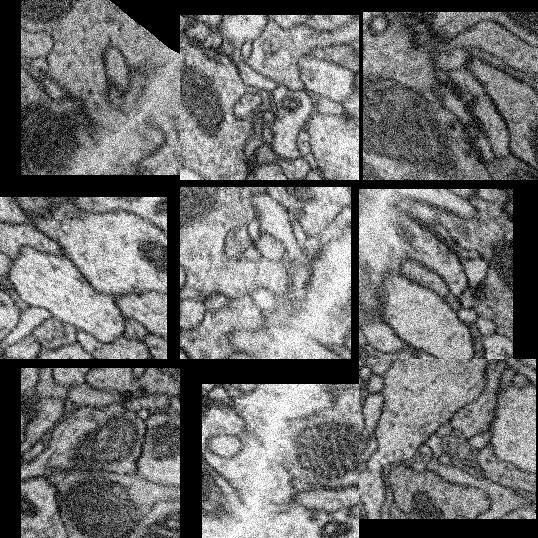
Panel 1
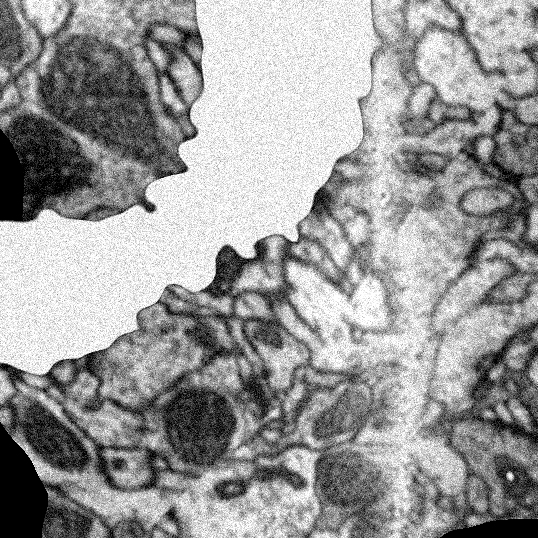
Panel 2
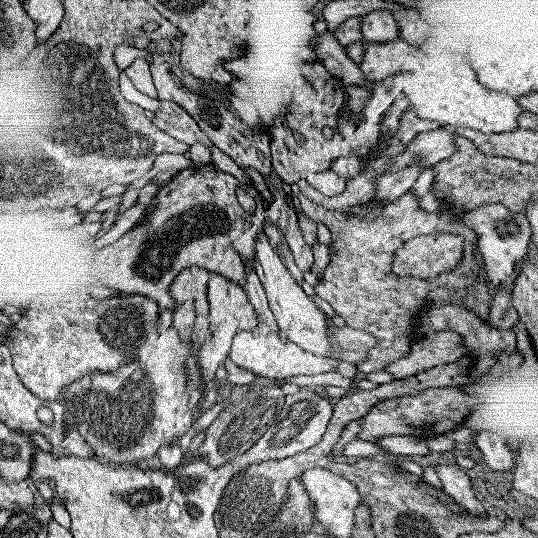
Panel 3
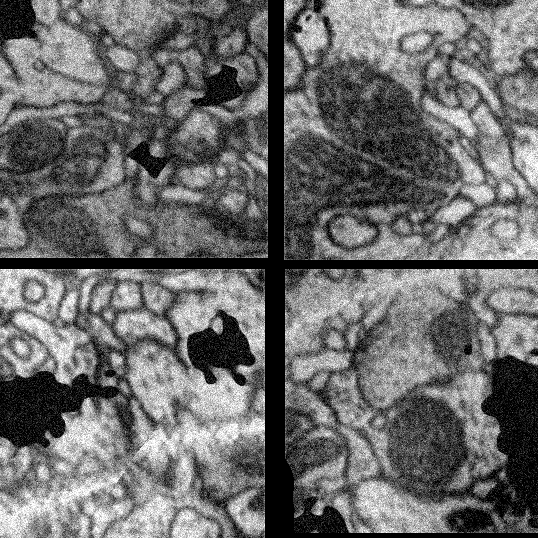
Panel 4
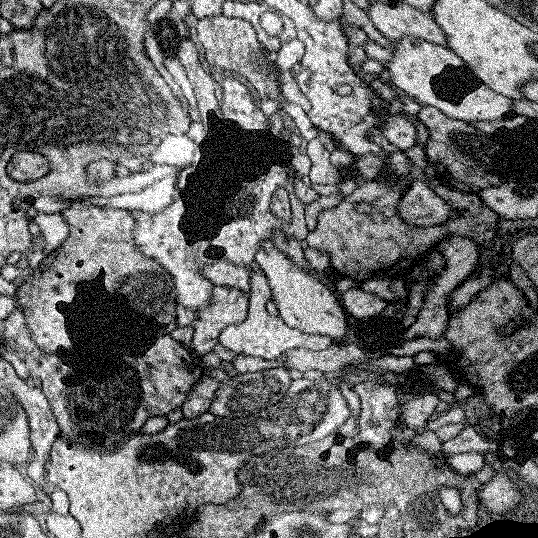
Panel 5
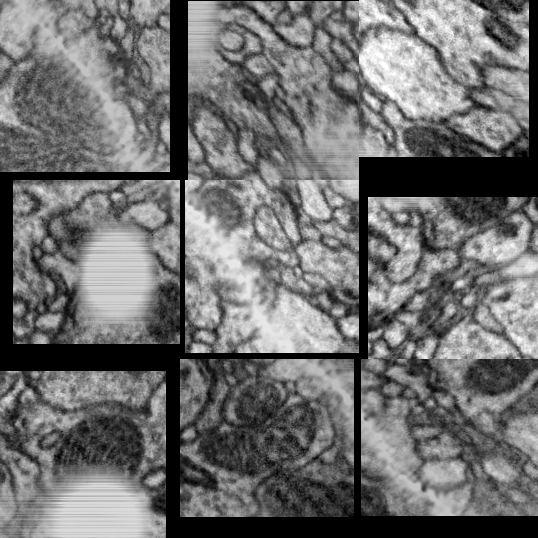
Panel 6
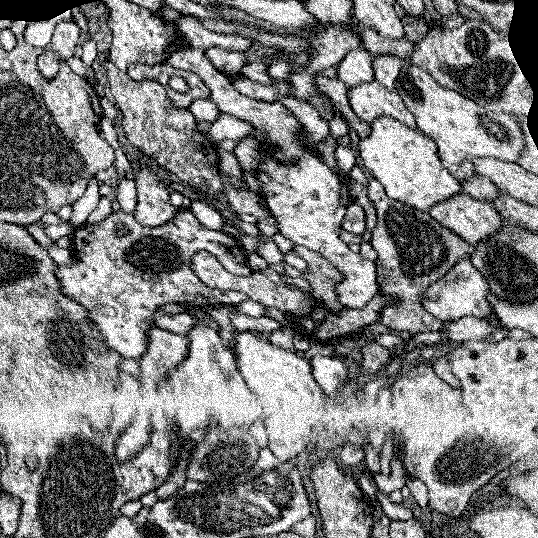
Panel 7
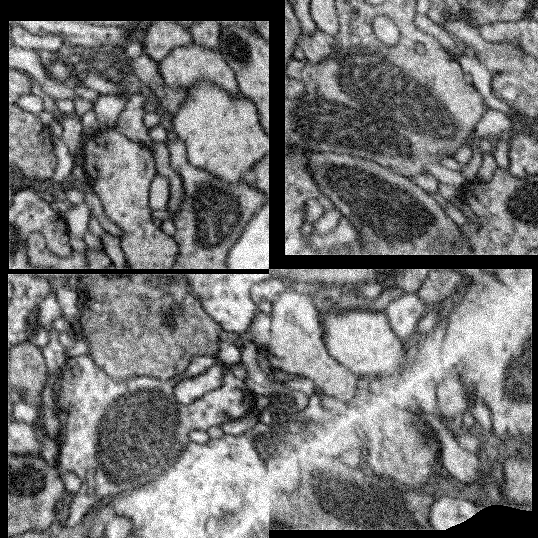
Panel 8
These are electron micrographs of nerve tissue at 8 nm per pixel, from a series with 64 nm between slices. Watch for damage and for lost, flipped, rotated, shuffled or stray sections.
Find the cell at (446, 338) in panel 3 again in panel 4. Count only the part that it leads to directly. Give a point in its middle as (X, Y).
(174, 78)

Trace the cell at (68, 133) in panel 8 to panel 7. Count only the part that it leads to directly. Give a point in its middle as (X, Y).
(249, 152)

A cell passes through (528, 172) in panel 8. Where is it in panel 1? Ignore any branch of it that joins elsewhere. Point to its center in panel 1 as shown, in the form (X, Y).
(54, 137)

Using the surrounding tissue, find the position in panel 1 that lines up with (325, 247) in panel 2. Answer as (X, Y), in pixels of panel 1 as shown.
(447, 279)

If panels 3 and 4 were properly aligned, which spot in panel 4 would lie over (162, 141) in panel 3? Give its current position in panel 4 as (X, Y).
(468, 170)

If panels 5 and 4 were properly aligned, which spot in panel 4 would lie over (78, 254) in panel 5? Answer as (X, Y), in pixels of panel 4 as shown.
(407, 303)

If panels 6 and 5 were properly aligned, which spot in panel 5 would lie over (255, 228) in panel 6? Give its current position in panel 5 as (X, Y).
(270, 212)

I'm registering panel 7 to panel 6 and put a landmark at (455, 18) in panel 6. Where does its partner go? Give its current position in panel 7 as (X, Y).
(444, 108)

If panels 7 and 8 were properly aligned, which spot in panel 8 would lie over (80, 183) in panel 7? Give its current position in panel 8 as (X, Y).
(447, 136)

